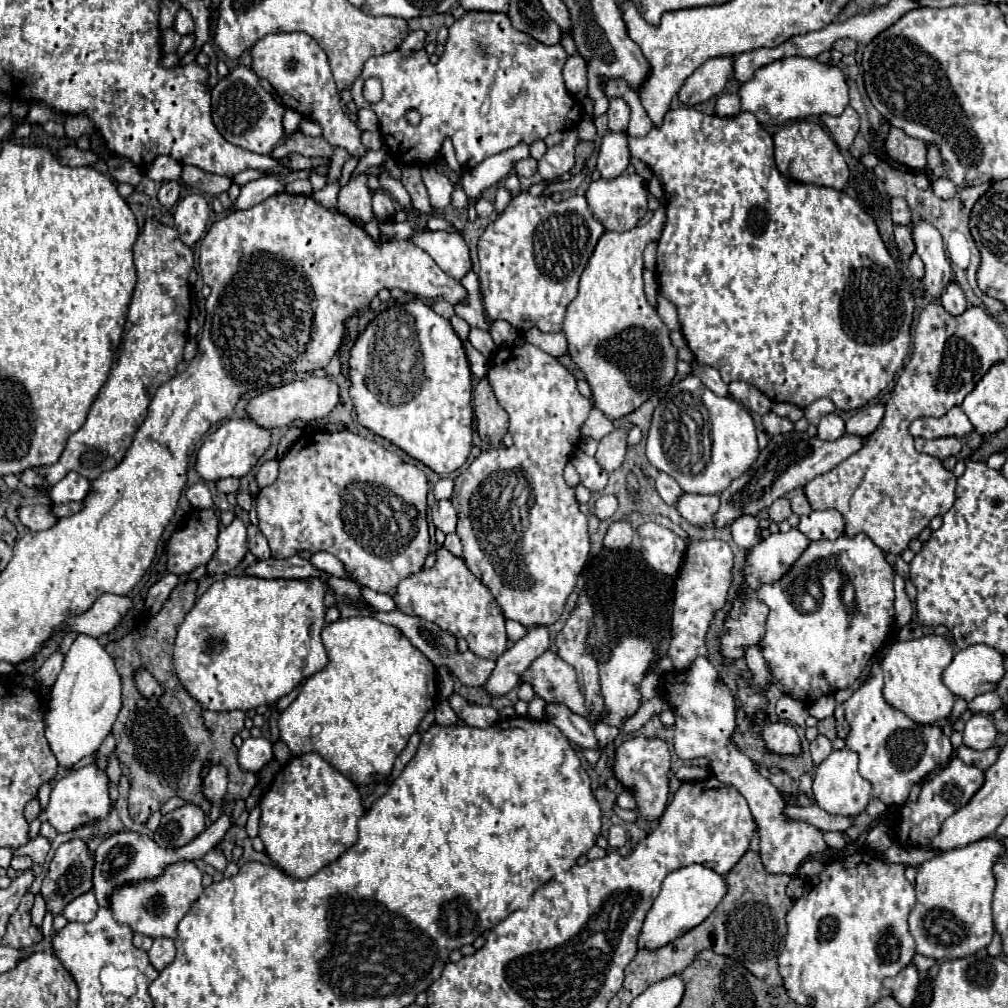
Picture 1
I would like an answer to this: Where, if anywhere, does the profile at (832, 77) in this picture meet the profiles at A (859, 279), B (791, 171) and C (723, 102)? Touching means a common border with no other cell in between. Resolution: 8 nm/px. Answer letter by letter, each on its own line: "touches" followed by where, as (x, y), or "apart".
A: touches (755, 117)
B: touches (791, 120)
C: touches (739, 102)

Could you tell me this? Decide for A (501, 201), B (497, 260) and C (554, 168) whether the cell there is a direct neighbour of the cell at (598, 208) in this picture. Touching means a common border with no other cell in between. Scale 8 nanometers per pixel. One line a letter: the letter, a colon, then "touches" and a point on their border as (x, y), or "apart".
A: apart
B: touches (594, 213)
C: apart

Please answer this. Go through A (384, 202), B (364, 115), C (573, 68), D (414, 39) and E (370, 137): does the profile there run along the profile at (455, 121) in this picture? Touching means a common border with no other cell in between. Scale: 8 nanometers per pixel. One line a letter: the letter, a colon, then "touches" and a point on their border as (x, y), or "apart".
A: apart
B: touches (374, 114)
C: touches (564, 82)
D: touches (411, 54)
E: touches (382, 138)

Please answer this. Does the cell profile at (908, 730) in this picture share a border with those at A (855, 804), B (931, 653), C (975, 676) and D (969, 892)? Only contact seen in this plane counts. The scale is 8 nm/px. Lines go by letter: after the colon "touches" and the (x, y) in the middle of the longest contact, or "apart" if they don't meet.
A: touches (858, 769)
B: touches (893, 706)
C: apart
D: apart

